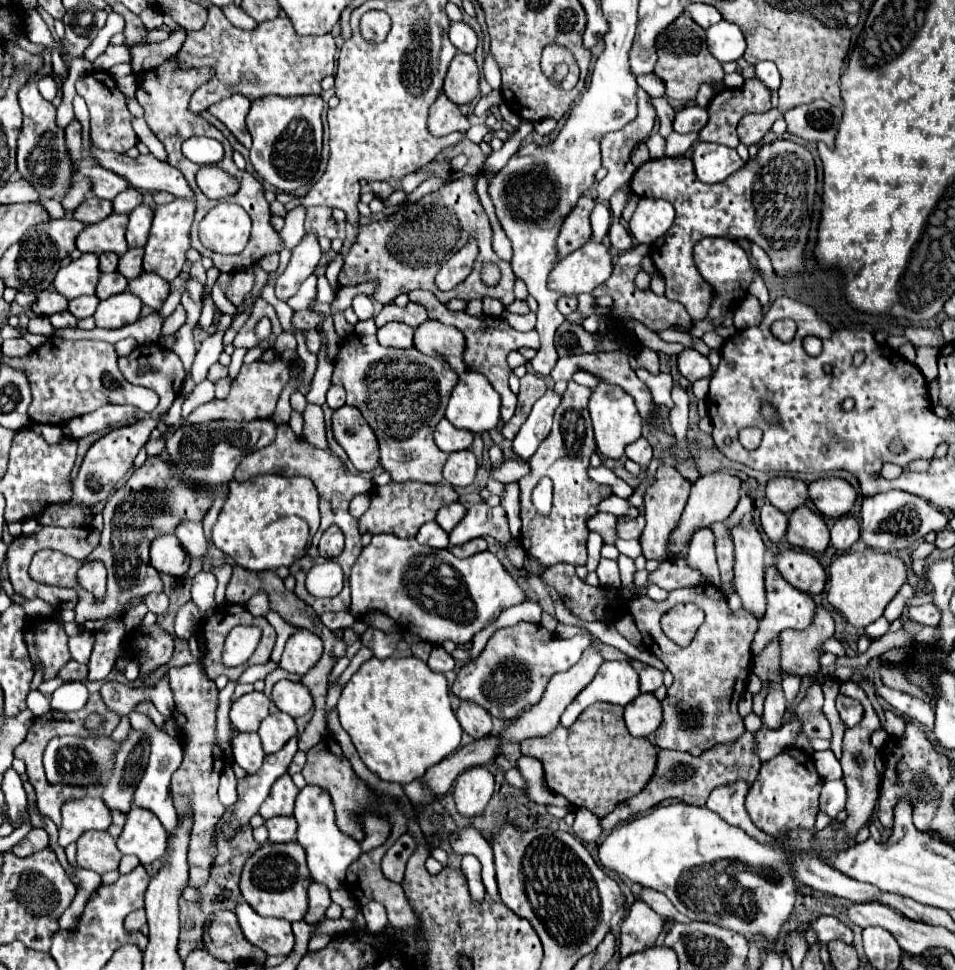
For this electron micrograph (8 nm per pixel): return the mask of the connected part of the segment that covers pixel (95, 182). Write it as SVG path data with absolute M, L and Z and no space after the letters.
M90 166L90 168L82 168L80 170L86 178L90 178L92 182L92 194L98 196L100 200L114 200L116 194L120 194L122 190L126 190L126 182L120 176L114 176L110 172L106 172L104 168L98 166Z

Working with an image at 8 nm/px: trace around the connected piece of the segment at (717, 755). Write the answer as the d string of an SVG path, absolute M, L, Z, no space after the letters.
M744 732L734 742L716 744L714 748L706 750L702 756L692 756L692 754L674 752L674 750L660 750L656 774L650 780L650 784L642 790L642 794L626 800L626 804L622 804L618 810L610 812L610 816L604 816L600 820L600 826L602 826L602 830L608 832L608 830L616 828L618 824L630 820L632 816L654 808L656 804L660 804L666 798L676 798L676 800L682 800L686 804L704 806L710 792L722 784L728 784L730 780L742 778L746 782L754 782L758 776L758 768L760 768L760 758L756 756L756 736L750 732Z

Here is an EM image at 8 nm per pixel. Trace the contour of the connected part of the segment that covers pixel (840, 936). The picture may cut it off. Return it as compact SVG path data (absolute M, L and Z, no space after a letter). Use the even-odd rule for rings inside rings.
M820 916L814 922L810 922L810 928L814 928L818 932L818 938L822 942L842 940L846 944L852 944L852 930L846 924L842 924L840 920L836 920L834 916Z

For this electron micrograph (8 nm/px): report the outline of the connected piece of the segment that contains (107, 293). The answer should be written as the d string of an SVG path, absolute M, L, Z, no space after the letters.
M118 272L102 274L100 280L98 280L98 286L96 286L96 296L100 300L106 300L106 298L110 298L114 294L124 292L126 288L128 288L128 280L122 274L118 274Z

